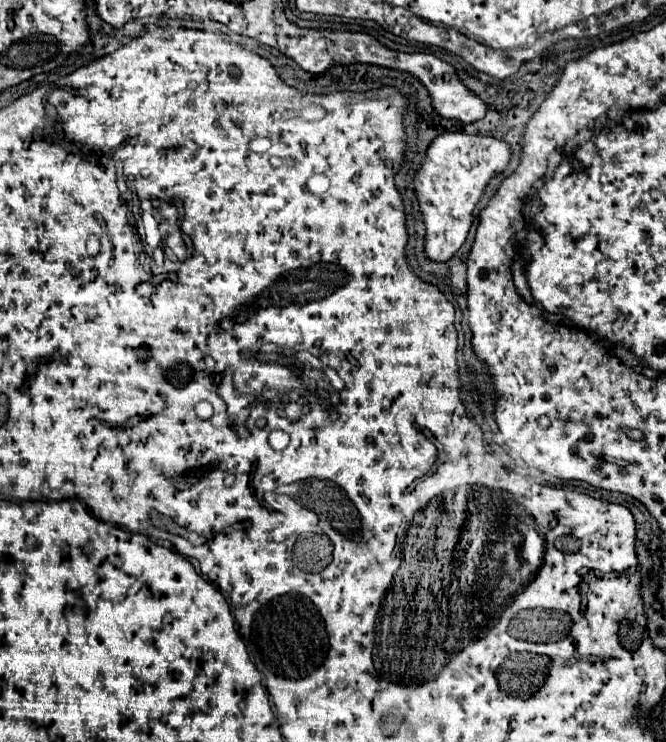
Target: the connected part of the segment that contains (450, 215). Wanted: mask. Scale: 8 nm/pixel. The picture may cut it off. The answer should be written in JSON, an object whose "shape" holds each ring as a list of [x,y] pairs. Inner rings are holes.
{"shape":[[[442,133],[430,143],[426,159],[414,179],[414,189],[418,193],[420,211],[426,225],[426,255],[430,259],[448,261],[464,245],[472,225],[472,213],[476,203],[480,201],[488,183],[508,167],[510,159],[510,145],[488,135]],[[456,171],[462,173],[456,175]]]}

